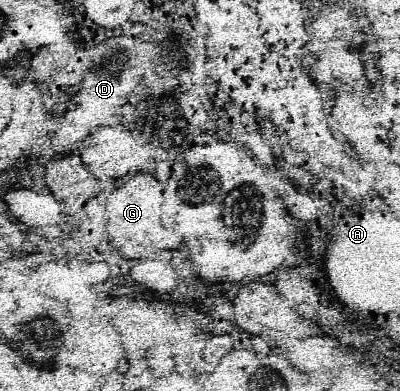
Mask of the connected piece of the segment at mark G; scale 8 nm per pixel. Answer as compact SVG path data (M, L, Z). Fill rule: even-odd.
M136 173L132 175L122 187L118 187L108 203L108 237L116 251L120 251L128 259L148 257L158 249L170 249L176 245L176 235L162 223L160 209L162 209L162 195L164 185L150 173Z

